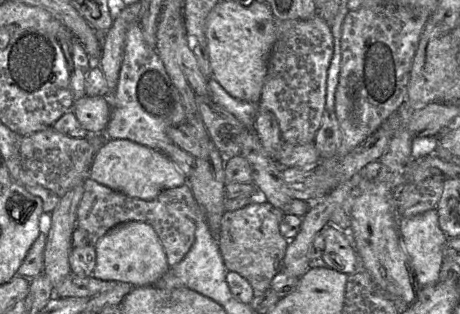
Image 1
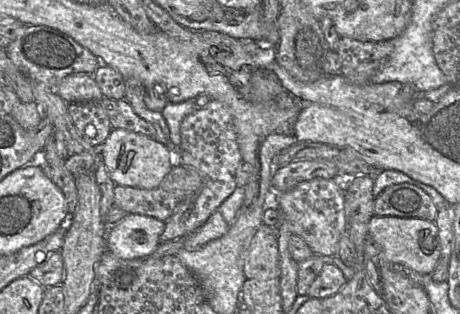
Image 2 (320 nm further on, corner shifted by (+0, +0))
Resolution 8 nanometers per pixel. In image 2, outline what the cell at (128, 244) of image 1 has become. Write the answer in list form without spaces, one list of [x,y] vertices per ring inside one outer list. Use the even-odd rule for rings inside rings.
[[[129,213],[112,227],[106,227],[106,248],[124,260],[148,257],[159,246],[164,227],[164,221]]]

